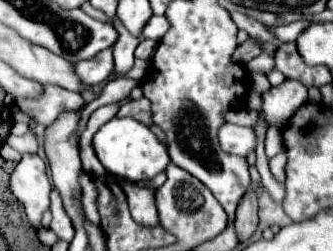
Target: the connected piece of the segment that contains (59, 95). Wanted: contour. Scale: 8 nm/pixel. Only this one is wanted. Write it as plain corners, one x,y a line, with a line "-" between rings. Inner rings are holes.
45,85
45,93
43,93
41,99
33,99
33,101
23,99
23,101
17,101
17,105
23,111
33,115
35,123
30,125
30,129
35,131
37,135
39,143
37,154
43,160
46,160
43,148
44,128
52,124
63,111
83,111
83,107
87,103
75,91
67,91
67,89
61,89
61,87
55,87
55,85

